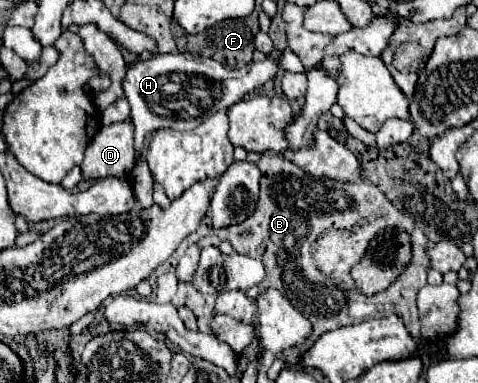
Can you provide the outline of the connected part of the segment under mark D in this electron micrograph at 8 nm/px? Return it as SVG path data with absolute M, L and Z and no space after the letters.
M132 120L104 126L86 148L82 174L84 178L124 176L126 180L132 180L130 170L134 166L134 154Z

